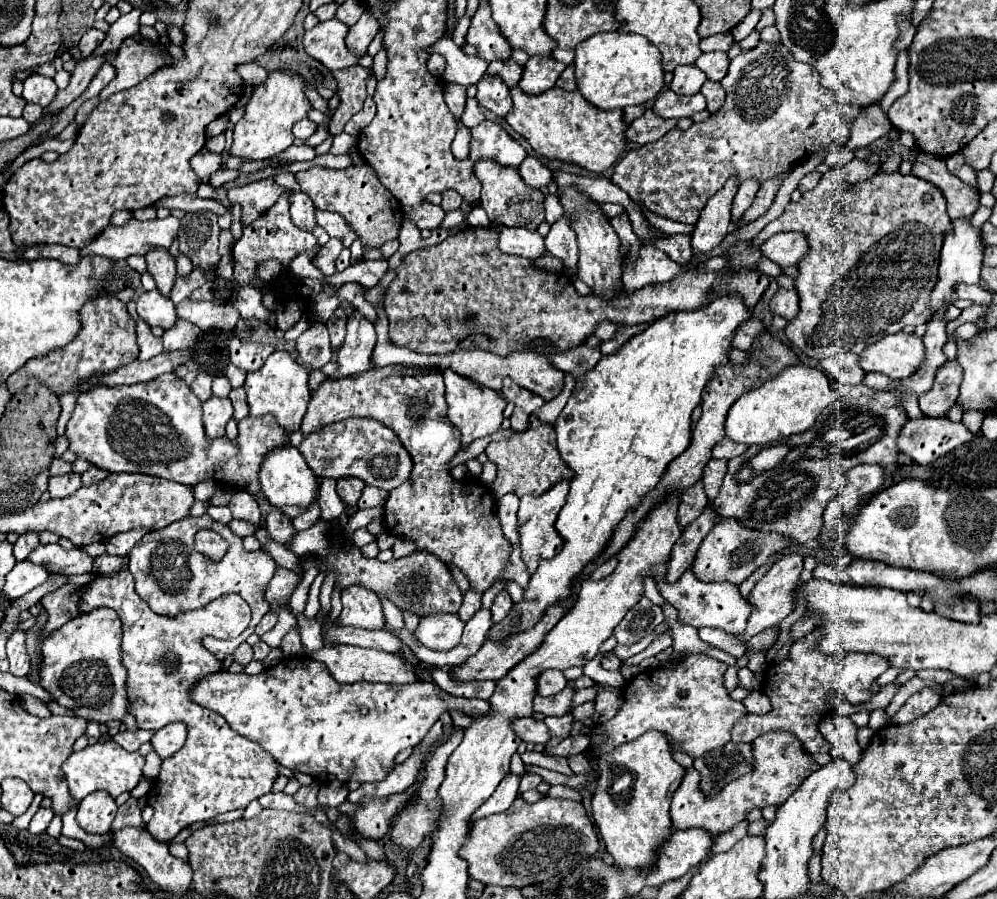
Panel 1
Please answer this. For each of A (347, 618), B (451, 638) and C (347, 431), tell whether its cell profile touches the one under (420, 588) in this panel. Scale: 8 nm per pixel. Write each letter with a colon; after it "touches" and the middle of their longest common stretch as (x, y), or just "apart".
A: touches (362, 586)
B: touches (439, 611)
C: apart

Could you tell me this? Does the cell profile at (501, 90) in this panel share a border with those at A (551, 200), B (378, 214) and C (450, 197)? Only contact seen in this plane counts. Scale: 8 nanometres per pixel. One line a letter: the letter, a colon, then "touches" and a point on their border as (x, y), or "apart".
A: apart
B: apart
C: apart

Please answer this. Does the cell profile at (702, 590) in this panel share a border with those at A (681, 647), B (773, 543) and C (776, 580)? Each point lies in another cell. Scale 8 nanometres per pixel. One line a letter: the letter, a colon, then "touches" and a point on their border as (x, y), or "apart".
A: touches (679, 619)
B: touches (712, 581)
C: touches (748, 617)

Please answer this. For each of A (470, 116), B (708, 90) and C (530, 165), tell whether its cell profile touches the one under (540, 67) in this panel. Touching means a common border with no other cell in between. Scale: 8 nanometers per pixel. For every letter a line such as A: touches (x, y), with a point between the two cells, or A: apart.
A: apart
B: apart
C: apart

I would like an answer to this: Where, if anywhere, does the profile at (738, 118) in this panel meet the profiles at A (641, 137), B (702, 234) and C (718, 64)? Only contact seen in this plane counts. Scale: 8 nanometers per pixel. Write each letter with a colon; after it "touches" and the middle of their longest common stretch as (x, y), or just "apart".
A: touches (659, 138)
B: touches (716, 193)
C: touches (727, 70)

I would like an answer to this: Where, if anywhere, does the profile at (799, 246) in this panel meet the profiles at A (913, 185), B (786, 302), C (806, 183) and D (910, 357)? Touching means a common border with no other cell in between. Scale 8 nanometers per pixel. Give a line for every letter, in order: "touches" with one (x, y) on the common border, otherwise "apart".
A: touches (791, 231)
B: apart
C: apart
D: apart

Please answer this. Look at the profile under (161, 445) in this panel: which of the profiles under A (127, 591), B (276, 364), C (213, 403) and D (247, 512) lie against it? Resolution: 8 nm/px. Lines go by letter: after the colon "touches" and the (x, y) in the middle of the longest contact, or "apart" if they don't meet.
A: apart
B: touches (274, 420)
C: touches (204, 427)
D: touches (245, 491)

